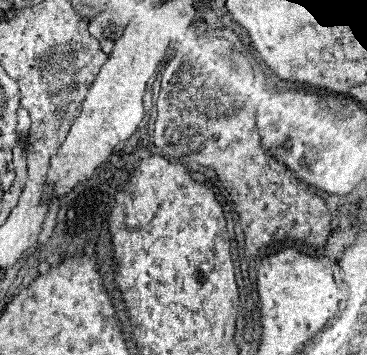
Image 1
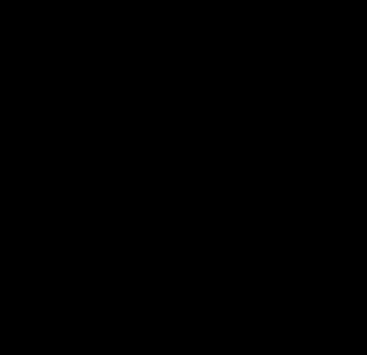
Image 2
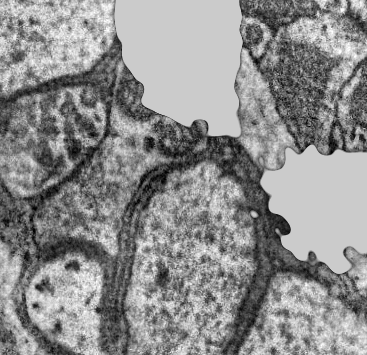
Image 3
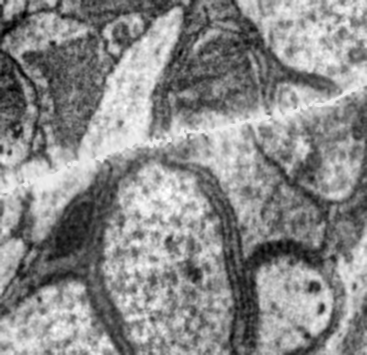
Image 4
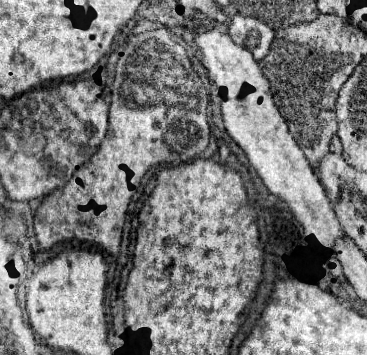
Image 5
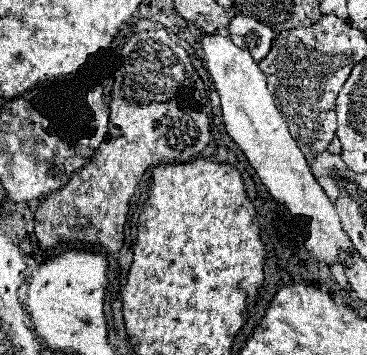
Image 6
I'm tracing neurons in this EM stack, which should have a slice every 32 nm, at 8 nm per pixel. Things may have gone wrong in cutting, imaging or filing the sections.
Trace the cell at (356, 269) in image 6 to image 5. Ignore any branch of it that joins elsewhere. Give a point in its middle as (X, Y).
(357, 270)

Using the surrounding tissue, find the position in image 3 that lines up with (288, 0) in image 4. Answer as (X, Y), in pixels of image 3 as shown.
(86, 3)

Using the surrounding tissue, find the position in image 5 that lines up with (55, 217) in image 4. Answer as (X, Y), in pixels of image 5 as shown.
(303, 215)

